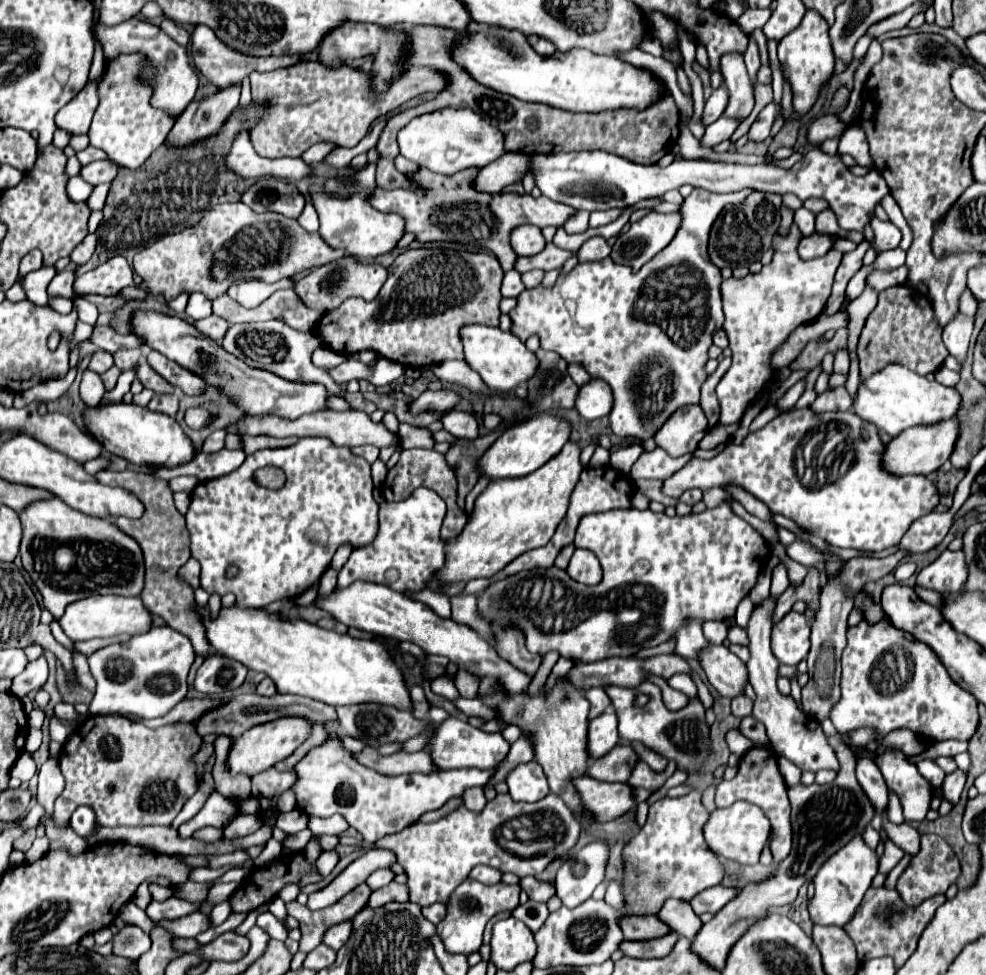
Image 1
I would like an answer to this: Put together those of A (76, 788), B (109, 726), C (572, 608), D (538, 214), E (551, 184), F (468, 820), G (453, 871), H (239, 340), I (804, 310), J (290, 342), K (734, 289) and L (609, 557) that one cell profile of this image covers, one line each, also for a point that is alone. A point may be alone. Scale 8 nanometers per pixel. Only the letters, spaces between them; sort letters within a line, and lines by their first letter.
A B
C L
D
E
F G
H J
I K

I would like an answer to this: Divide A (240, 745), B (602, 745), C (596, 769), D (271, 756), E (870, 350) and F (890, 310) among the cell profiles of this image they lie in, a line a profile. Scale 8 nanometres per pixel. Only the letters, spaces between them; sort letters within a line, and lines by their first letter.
A D
B
C
E F

